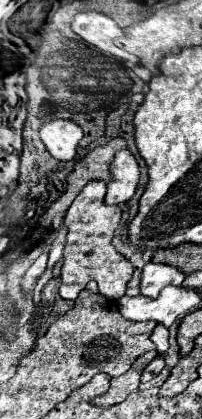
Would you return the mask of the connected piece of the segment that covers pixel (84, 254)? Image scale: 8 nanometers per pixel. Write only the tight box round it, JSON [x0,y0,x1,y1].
[60,180,134,300]

